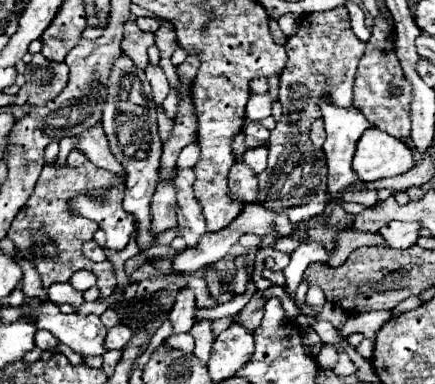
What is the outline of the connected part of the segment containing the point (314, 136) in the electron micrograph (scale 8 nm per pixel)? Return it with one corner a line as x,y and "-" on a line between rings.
323,118
315,120
311,126
311,142
315,148
321,148
325,142
325,128
323,128

